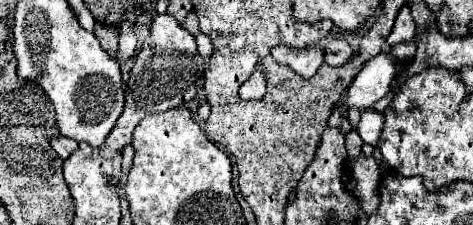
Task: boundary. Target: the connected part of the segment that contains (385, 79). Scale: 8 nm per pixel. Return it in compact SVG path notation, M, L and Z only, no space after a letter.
M379 53L371 61L363 65L363 69L357 73L353 83L347 89L347 101L331 113L329 127L339 127L341 115L345 107L355 105L357 109L365 111L375 101L385 97L395 81L395 59L389 57L389 53Z

